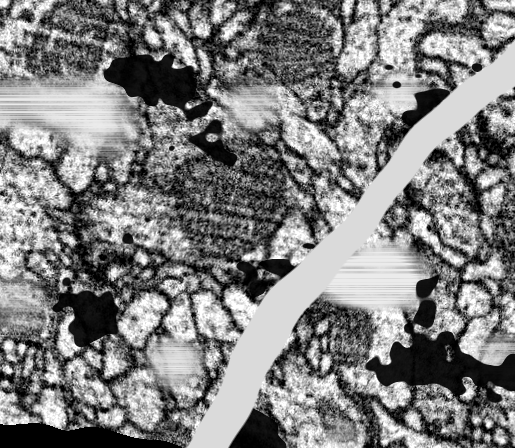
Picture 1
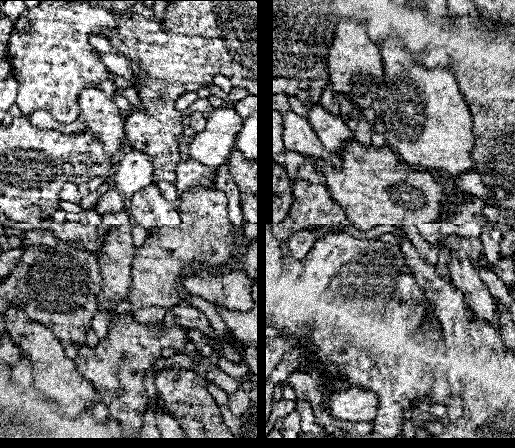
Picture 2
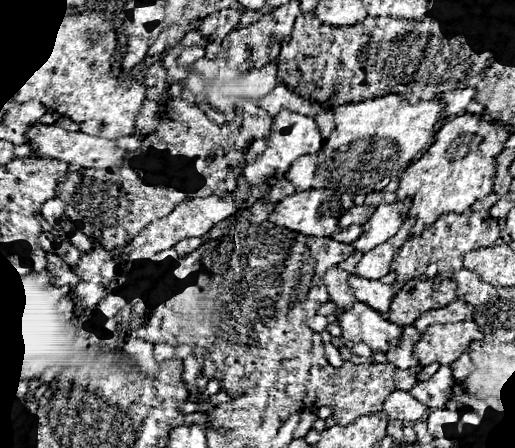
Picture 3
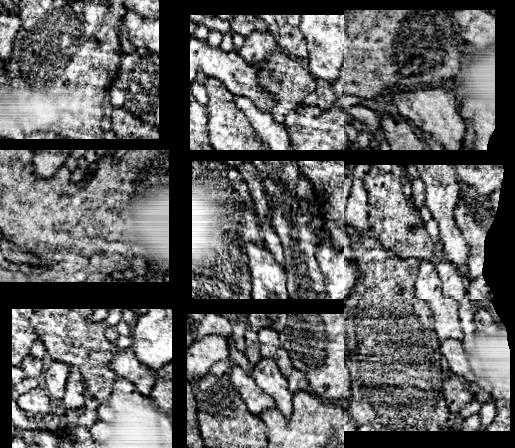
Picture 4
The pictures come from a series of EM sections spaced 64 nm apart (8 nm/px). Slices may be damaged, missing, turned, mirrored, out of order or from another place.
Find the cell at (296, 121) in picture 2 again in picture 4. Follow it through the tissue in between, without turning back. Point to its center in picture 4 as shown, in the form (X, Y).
(256, 399)

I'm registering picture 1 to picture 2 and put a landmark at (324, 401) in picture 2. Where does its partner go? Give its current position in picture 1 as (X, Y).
(20, 137)

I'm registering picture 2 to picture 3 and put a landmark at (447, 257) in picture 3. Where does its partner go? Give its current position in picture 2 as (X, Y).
(305, 212)

